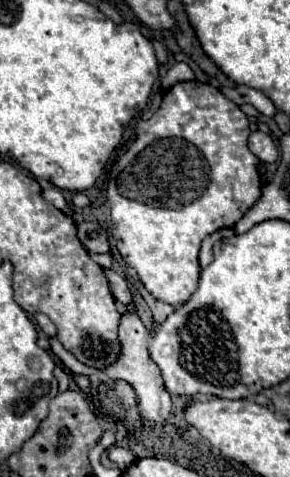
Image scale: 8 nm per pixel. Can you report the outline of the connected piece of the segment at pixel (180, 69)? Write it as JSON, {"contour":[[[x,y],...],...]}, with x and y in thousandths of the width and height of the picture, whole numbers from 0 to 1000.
{"contour":[[[600,132],[586,140],[586,149],[572,153],[572,161],[559,166],[559,182],[586,187],[593,178],[607,178],[621,170],[662,170],[662,166],[669,166],[669,153],[641,132]]]}

